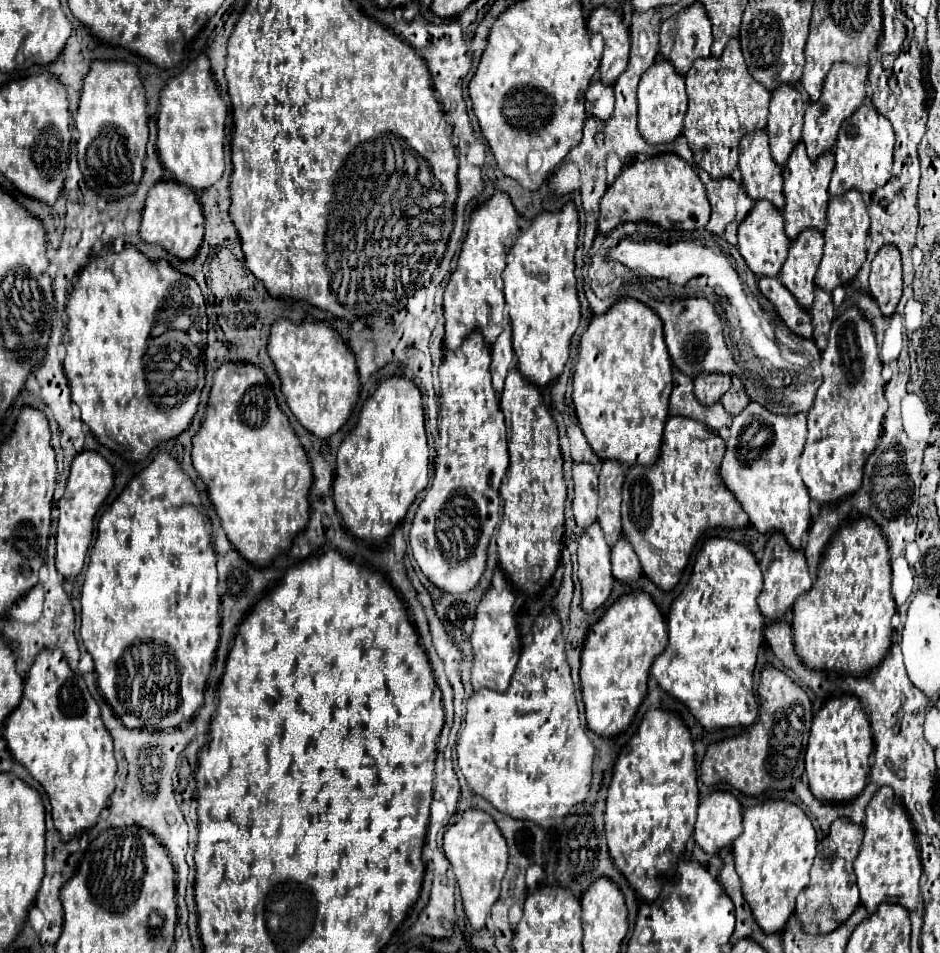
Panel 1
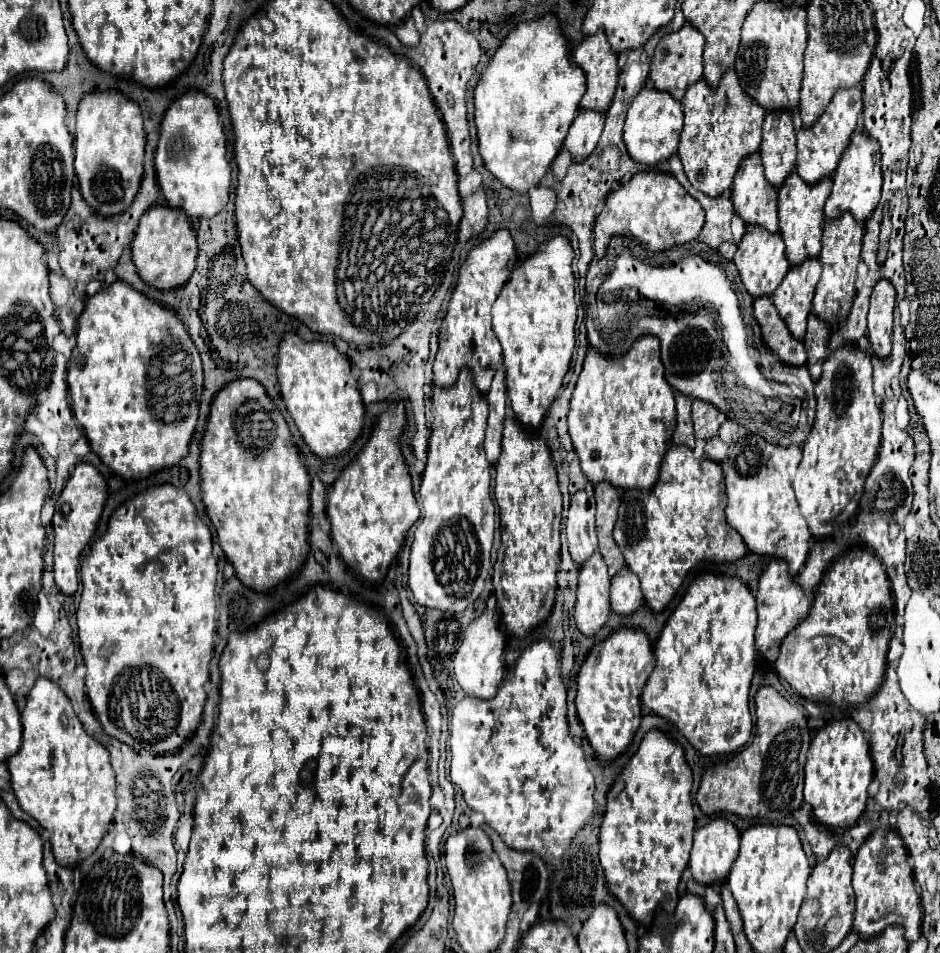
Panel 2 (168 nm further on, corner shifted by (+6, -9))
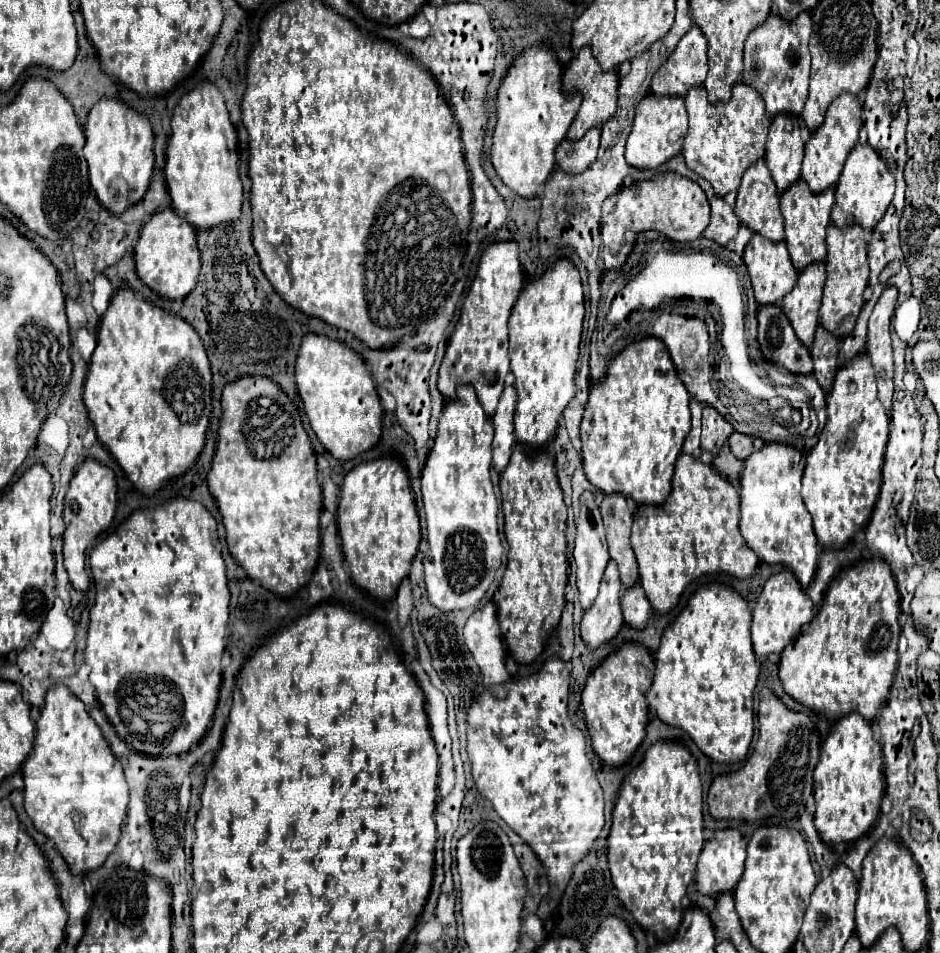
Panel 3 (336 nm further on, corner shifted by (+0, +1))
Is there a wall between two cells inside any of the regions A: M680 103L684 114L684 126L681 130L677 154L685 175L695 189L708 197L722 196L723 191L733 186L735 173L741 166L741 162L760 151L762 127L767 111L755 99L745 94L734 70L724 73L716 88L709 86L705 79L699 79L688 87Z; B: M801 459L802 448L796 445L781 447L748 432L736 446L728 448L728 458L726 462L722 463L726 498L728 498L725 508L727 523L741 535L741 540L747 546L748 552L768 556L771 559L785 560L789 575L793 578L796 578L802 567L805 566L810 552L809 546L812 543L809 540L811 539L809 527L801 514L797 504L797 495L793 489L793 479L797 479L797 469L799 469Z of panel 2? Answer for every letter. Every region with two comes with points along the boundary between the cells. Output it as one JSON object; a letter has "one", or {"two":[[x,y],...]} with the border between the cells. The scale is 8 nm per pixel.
{"A":"one","B":"one"}

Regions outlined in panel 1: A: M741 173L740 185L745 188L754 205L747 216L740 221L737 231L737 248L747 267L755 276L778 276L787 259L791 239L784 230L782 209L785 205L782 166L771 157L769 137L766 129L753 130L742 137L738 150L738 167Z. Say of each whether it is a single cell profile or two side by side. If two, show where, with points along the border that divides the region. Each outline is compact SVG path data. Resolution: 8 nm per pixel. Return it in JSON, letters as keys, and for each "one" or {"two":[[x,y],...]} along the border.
{"A":{"two":[[754,201],[756,199],[766,199],[781,210]]}}

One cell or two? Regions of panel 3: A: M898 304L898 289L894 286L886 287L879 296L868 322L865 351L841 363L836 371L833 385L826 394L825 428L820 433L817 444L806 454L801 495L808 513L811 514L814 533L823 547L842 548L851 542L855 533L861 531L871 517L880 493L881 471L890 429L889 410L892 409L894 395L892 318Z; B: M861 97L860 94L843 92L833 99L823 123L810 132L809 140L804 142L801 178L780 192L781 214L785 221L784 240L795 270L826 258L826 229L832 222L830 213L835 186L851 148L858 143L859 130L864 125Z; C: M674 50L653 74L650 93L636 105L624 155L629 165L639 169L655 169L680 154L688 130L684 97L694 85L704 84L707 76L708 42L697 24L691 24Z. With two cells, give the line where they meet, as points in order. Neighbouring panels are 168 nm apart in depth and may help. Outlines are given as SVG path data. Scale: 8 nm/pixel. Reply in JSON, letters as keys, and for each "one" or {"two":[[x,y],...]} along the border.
{"A":{"two":[[865,350],[874,368],[878,399],[888,411]]},"B":{"two":[[801,178],[814,192],[819,192],[827,186],[834,186]]},"C":{"two":[[650,92],[667,94],[683,97]]}}

